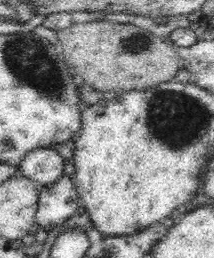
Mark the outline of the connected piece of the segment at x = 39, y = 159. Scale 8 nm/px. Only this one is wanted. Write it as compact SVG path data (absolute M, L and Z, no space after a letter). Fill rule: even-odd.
M55 147L38 148L26 154L18 164L20 175L46 187L63 176L66 160Z

